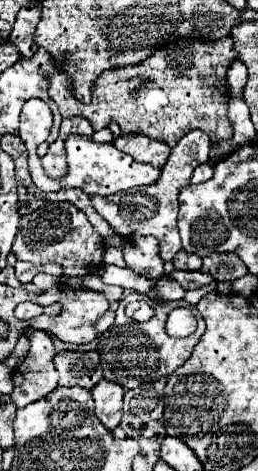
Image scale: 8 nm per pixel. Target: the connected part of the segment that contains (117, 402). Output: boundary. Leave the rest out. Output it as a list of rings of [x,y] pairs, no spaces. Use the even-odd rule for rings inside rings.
[[[102,379],[94,389],[92,389],[92,397],[96,401],[96,417],[100,419],[100,423],[112,431],[114,427],[120,425],[120,417],[122,417],[122,397],[124,397],[124,389],[116,383],[110,383],[106,379]]]

